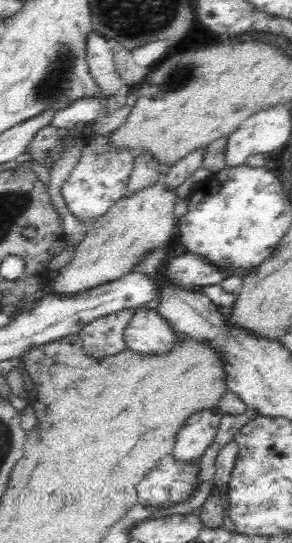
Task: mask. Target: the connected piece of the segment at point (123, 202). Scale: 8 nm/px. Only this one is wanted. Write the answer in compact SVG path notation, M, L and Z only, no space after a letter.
M162 181L131 196L122 196L88 227L84 239L75 247L70 263L59 270L57 279L51 282L50 295L75 296L132 273L150 252L168 246L177 223L172 214L175 204L176 193L166 190Z

